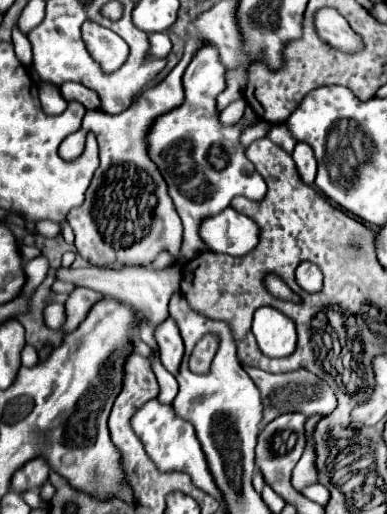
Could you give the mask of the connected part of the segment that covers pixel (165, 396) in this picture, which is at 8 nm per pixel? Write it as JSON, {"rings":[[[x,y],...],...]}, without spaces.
{"rings":[[[151,351],[149,361],[151,361],[151,369],[153,369],[153,373],[155,373],[157,381],[159,381],[159,387],[161,387],[159,401],[161,403],[171,403],[175,399],[175,395],[177,395],[177,387],[179,387],[177,385],[177,379],[163,367],[157,351]]]}

